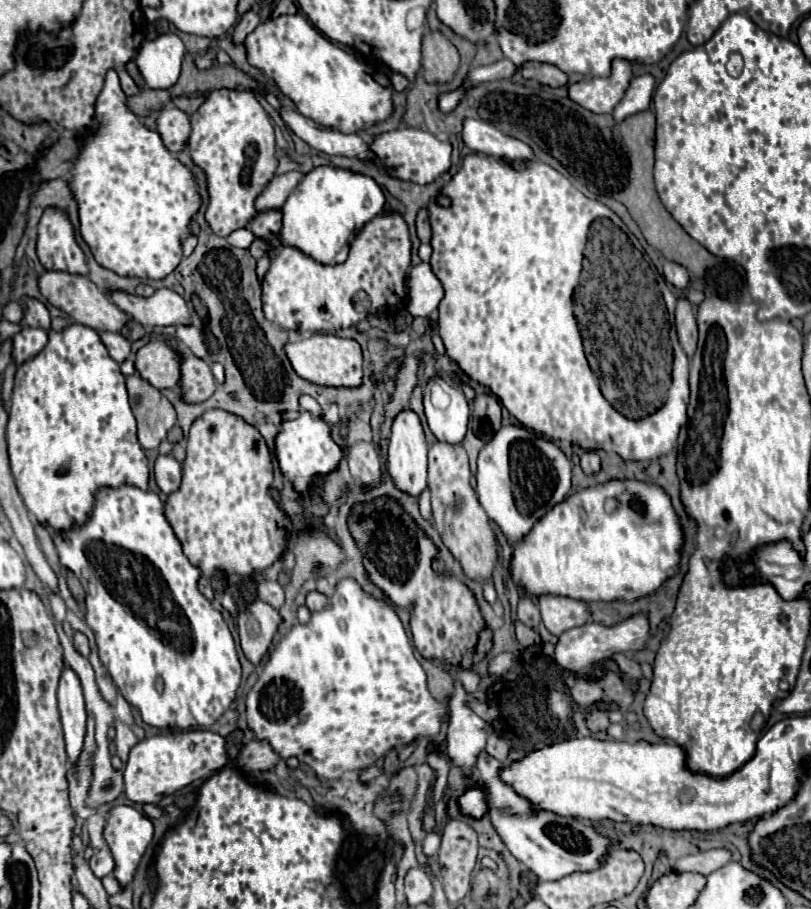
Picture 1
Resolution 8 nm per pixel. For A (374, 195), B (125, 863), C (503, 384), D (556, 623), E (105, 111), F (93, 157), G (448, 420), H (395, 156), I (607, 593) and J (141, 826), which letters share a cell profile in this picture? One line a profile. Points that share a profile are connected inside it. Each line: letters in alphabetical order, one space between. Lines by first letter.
A
B J
C
D
E F
G
H
I

